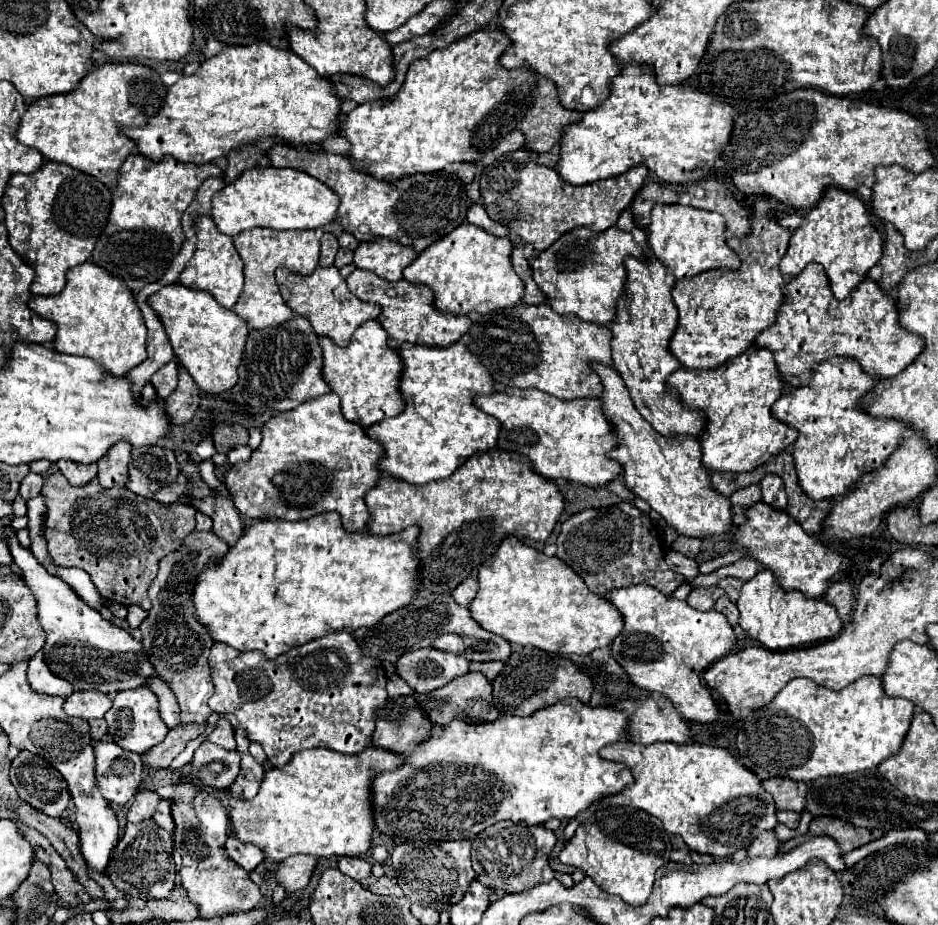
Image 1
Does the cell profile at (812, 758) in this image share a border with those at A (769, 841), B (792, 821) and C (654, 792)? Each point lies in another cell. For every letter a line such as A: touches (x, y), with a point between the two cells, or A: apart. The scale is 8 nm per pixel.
A: apart
B: apart
C: touches (752, 770)

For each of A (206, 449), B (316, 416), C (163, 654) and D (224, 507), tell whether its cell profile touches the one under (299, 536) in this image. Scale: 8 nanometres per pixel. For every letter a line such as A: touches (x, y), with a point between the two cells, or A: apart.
A: apart
B: touches (313, 516)
C: touches (193, 596)
D: touches (238, 539)

